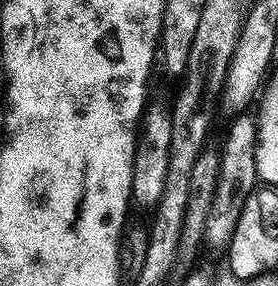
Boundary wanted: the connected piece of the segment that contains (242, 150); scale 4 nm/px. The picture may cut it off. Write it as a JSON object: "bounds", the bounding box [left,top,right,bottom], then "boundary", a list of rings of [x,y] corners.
{"bounds":[205,111,259,247],"boundary":[[[242,111],[226,129],[226,138],[220,144],[220,179],[216,183],[216,199],[212,199],[212,211],[208,211],[205,240],[219,241],[222,247],[229,246],[232,231],[236,231],[236,223],[240,219],[240,211],[244,211],[244,203],[248,203],[248,195],[259,188],[256,171],[256,143],[258,142],[258,122],[249,112]]]}

